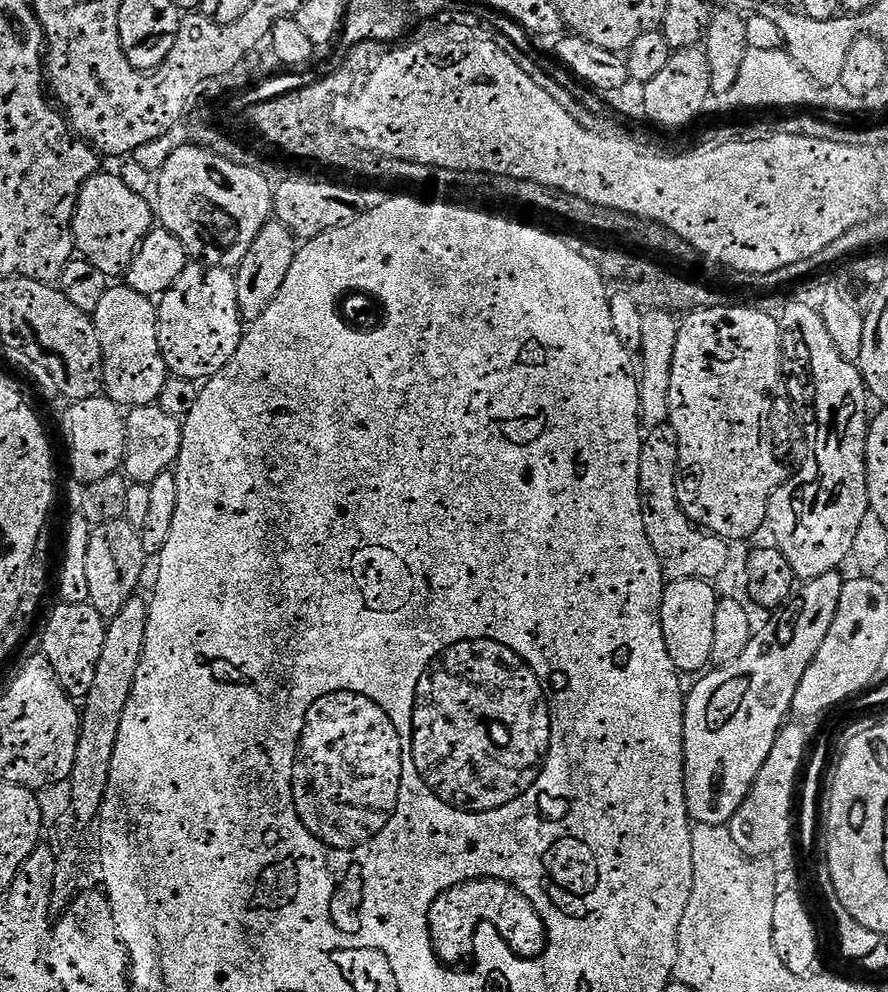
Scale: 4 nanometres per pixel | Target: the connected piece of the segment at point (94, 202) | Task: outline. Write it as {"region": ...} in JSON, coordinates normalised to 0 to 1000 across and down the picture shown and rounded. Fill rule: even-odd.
{"region":[[[109,175],[92,188],[86,218],[81,222],[84,249],[93,261],[100,262],[123,280],[139,275],[149,265],[158,243],[173,229],[173,210],[166,206],[146,186],[131,177]]]}

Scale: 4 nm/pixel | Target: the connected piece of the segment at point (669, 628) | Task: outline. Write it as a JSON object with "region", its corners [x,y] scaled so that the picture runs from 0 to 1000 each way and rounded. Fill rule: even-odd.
{"region":[[[758,585],[748,594],[748,607],[743,616],[745,637],[755,663],[767,679],[792,678],[803,668],[804,619],[809,600],[802,592],[796,585]]]}

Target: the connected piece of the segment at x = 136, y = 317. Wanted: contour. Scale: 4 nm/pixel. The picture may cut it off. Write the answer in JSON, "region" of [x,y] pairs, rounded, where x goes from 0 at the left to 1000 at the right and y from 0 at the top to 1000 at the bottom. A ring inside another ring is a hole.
{"region":[[[143,288],[123,289],[117,303],[106,316],[110,341],[115,345],[117,357],[117,390],[122,402],[141,412],[159,411],[166,407],[175,408],[179,404],[187,385],[191,382],[191,376],[185,358],[180,352],[180,321],[178,310],[168,299],[155,296],[155,292]]]}

